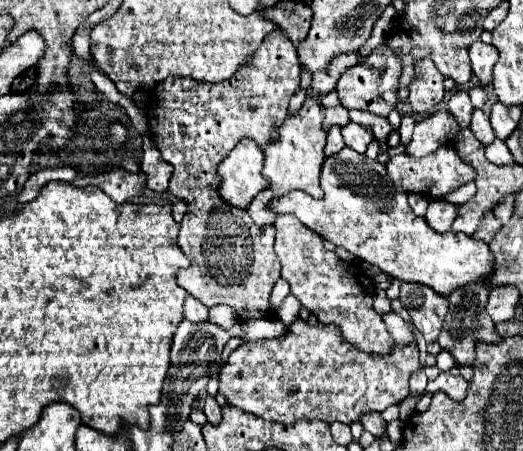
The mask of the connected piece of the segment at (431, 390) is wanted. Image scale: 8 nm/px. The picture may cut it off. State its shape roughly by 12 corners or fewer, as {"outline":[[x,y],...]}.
{"outline":[[459,368],[429,380],[423,394],[445,392],[455,402],[467,394]]}

